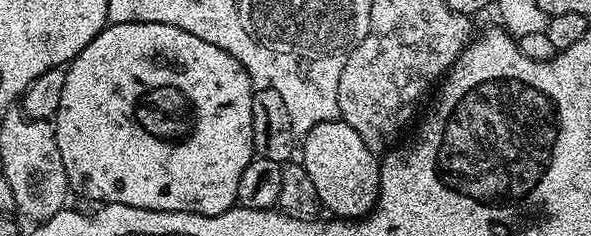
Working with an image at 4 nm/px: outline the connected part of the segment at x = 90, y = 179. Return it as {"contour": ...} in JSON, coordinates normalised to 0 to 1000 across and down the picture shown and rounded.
{"contour":[[[183,97],[181,114],[164,144],[164,161],[157,161],[157,178],[151,178],[151,195],[144,195],[144,212],[137,212],[137,229],[120,258],[117,284],[112,292],[112,314],[110,364],[103,381],[103,449],[90,496],[90,521],[93,534],[96,619],[103,636],[103,686],[110,686],[113,758],[125,792],[129,780],[144,826],[156,831],[161,847],[174,847],[168,856],[210,864],[212,873],[225,873],[227,881],[244,881],[254,898],[330,898],[335,915],[365,915],[399,877],[398,826],[401,822],[401,771],[408,771],[408,737],[415,720],[415,703],[421,703],[421,686],[431,661],[431,606],[428,602],[428,415],[431,411],[431,390],[428,386],[425,339],[418,326],[418,292],[406,280],[386,220],[374,212],[367,195],[360,195],[354,178],[347,178],[340,161],[333,161],[327,144],[320,144],[313,127],[306,127],[299,110],[286,110],[284,102]]]}

